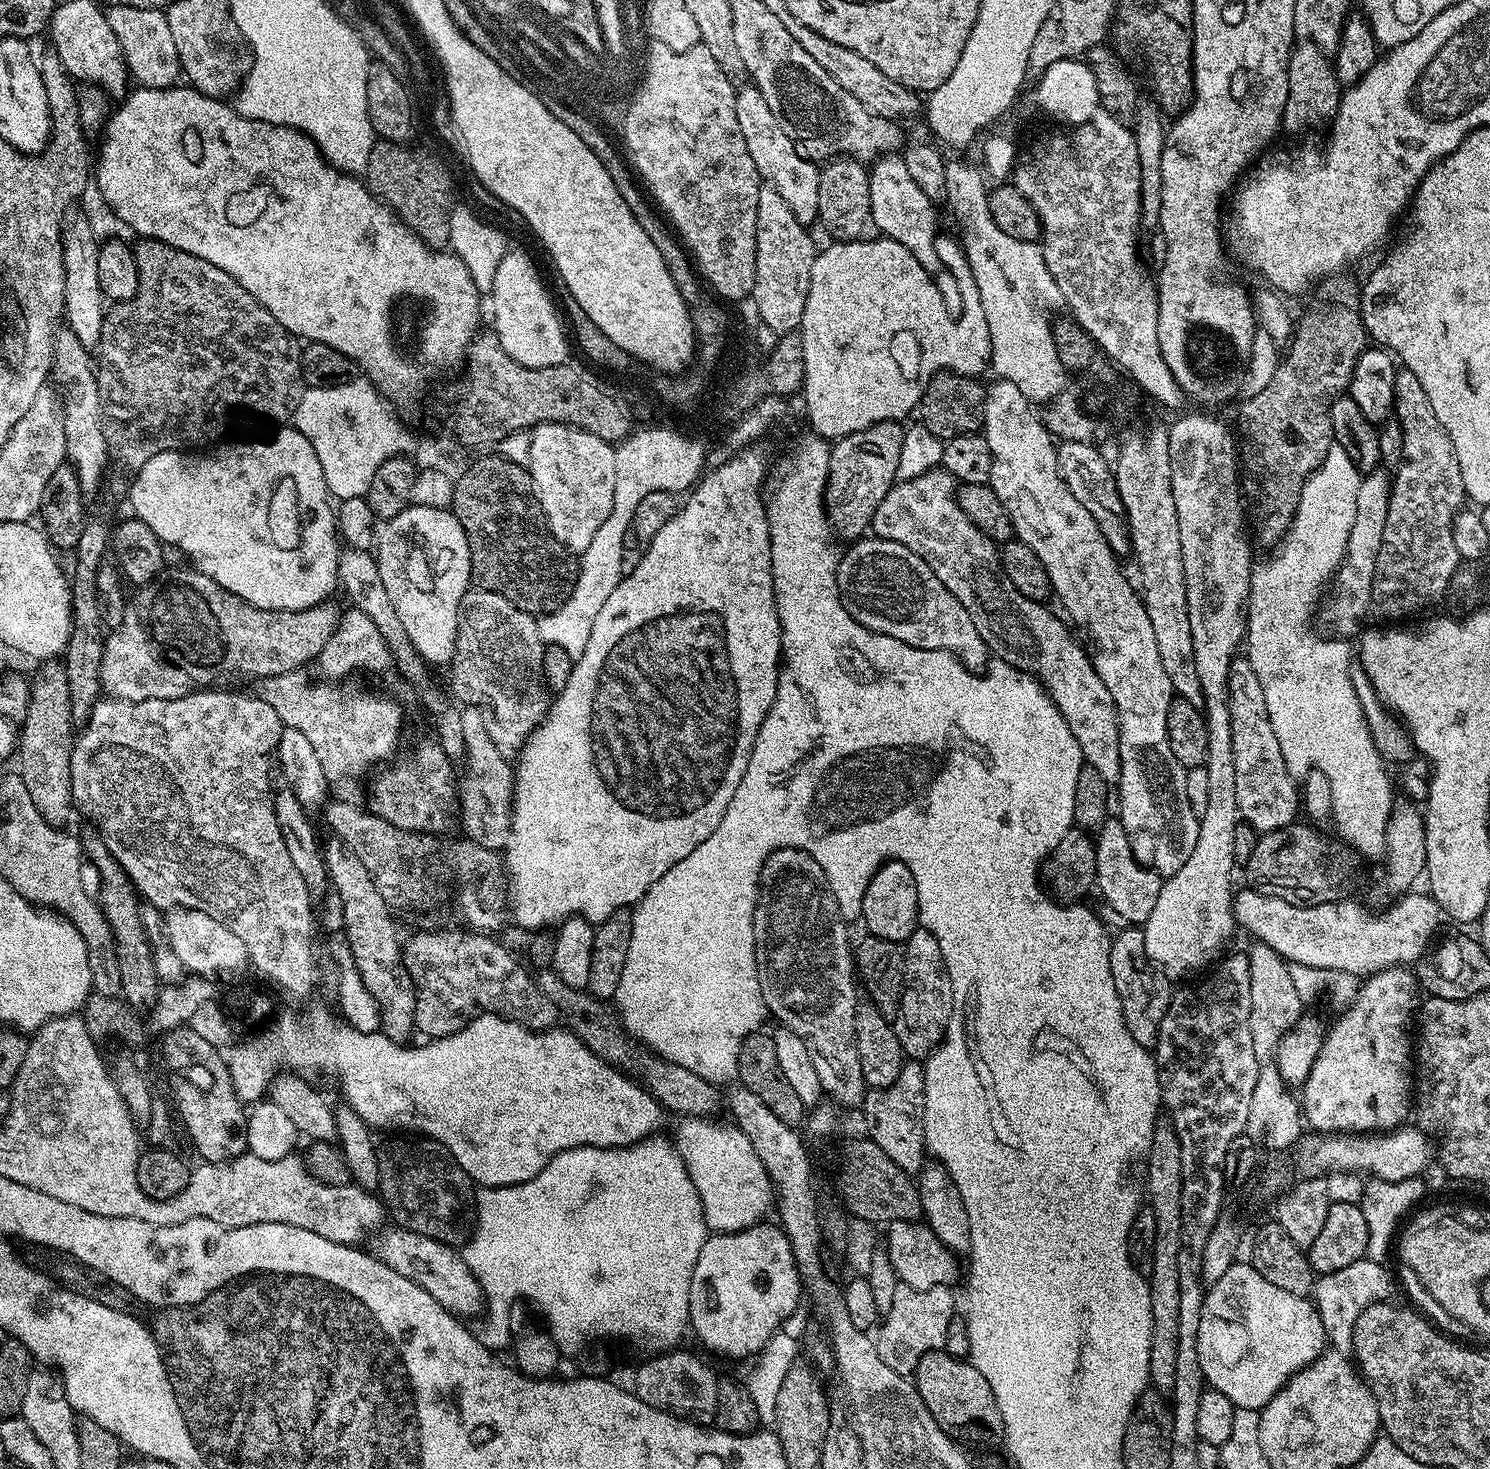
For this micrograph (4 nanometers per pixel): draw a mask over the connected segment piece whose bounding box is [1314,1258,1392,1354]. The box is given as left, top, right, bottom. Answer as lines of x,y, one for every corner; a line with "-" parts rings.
1367,1258
1354,1262
1350,1266
1342,1266
1342,1270
1334,1270
1334,1274
1320,1276
1314,1284
1314,1303
1316,1312
1322,1318
1324,1335
1327,1343
1335,1351
1351,1353
1354,1326
1362,1314
1372,1304
1389,1299
1392,1292
1392,1280
1388,1277
1385,1265
1378,1260

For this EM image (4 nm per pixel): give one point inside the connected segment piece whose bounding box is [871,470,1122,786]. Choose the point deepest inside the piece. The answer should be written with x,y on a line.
923,513

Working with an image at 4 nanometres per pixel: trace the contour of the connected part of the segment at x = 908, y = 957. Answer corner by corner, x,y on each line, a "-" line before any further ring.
917,926
910,934
910,938
904,941
904,989
900,999
900,1009
896,1011
891,1021
892,1029
896,1031
898,1042
902,1046
905,1057
927,1058
940,1047
944,1035
948,1029
948,1023
952,1020
952,987
946,970
946,962
942,958
942,946
938,946
938,938
930,934
930,930

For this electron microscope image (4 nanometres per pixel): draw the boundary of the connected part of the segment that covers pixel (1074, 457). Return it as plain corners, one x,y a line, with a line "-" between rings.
1063,441
1057,447
1058,470
1060,476
1066,482
1070,494
1090,510
1094,522
1098,522
1098,530
1102,530
1102,538
1110,545
1117,557
1127,557
1132,550
1132,542
1128,538
1128,522
1124,515
1124,507
1120,501
1120,495
1116,489
1116,477
1113,465
1096,449
1095,443

